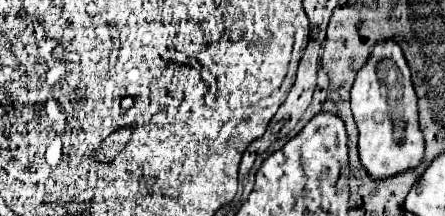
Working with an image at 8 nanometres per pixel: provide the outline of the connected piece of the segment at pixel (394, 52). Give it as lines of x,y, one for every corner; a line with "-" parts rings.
394,39
374,43
368,61
356,73
350,103
360,133
360,161
374,179
396,175
420,163
424,155
424,137
418,127
416,93
410,79
410,67

